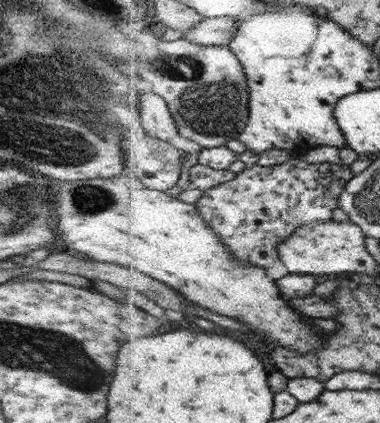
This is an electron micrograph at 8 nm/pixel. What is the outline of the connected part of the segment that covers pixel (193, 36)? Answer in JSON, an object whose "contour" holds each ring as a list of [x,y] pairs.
{"contour":[[[232,16],[206,18],[186,32],[186,39],[202,45],[231,45],[238,35],[239,19]]]}

